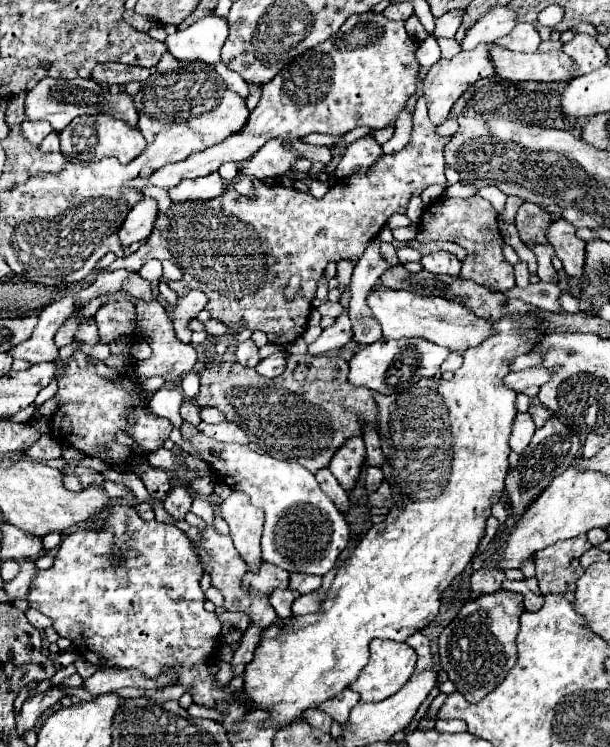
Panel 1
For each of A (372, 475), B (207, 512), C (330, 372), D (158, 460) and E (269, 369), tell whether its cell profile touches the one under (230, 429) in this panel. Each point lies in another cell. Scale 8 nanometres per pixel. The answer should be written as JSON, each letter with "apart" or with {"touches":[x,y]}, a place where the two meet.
{"A":"apart","B":"apart","C":{"touches":[240,428]},"D":"apart","E":"apart"}

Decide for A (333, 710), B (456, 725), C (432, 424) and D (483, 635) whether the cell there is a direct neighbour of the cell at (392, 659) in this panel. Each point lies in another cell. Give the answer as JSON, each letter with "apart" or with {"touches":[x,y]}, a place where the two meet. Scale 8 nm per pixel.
{"A":{"touches":[356,693]},"B":"apart","C":{"touches":[368,654]},"D":"apart"}

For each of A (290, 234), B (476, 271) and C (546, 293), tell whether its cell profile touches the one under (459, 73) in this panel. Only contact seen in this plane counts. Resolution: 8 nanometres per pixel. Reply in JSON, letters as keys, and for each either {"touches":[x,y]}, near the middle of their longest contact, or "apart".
{"A":{"touches":[427,111]},"B":"apart","C":"apart"}

